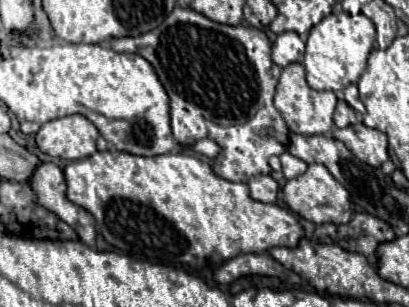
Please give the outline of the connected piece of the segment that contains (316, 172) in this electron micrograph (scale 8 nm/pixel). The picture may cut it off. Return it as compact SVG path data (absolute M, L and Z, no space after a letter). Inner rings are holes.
M308 165L308 171L304 175L286 181L282 193L284 193L286 205L292 209L293 213L316 225L322 225L322 223L344 225L352 219L352 213L354 213L350 203L350 193L344 189L342 183L338 183L330 175L330 171L324 165Z

